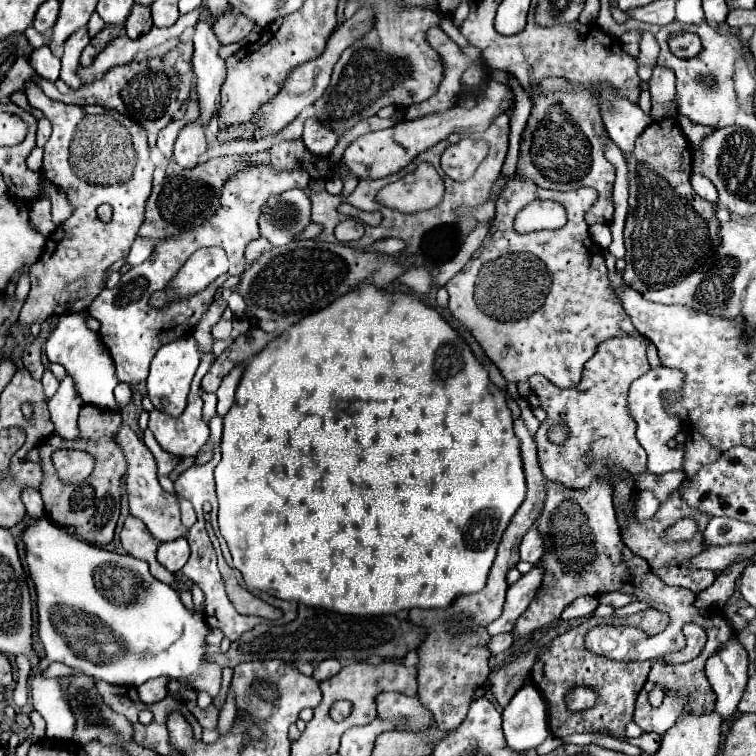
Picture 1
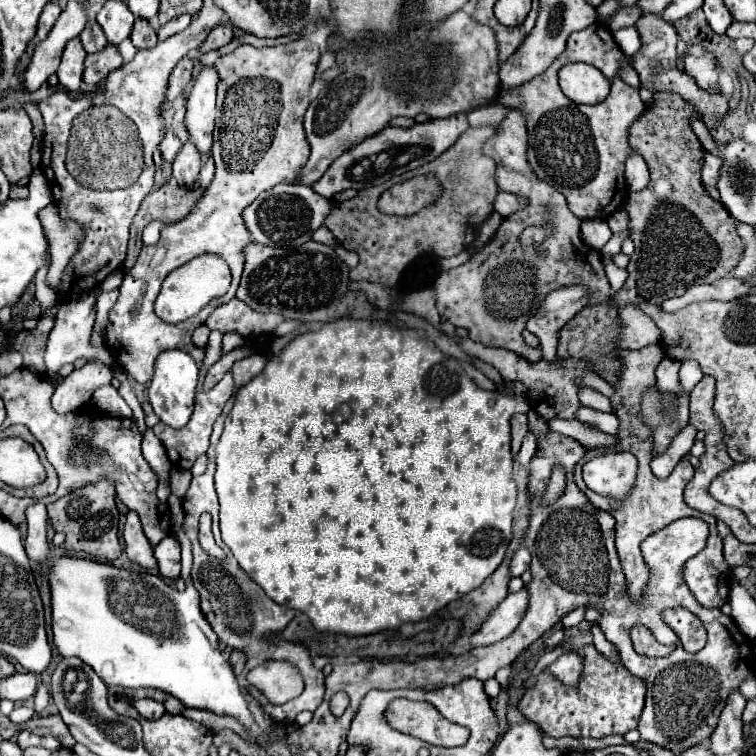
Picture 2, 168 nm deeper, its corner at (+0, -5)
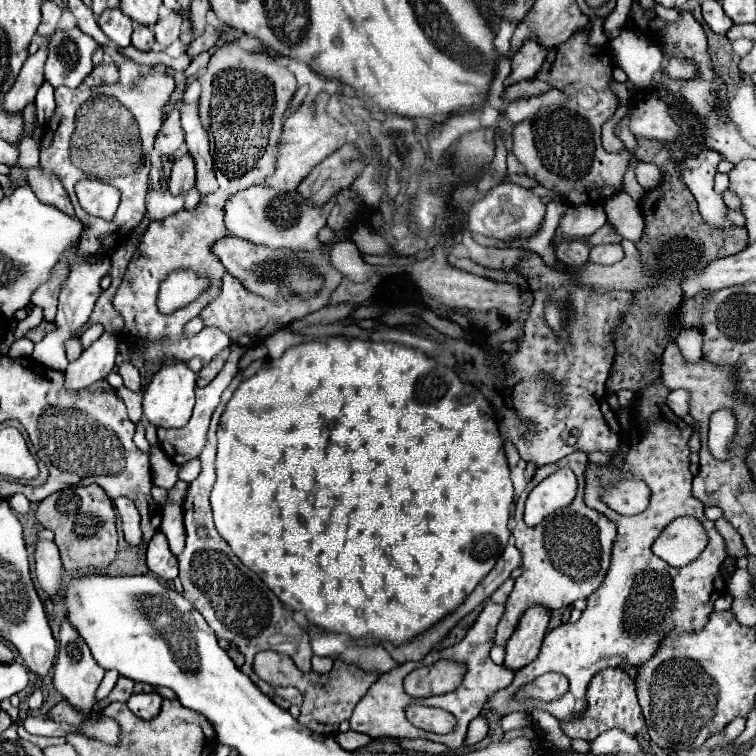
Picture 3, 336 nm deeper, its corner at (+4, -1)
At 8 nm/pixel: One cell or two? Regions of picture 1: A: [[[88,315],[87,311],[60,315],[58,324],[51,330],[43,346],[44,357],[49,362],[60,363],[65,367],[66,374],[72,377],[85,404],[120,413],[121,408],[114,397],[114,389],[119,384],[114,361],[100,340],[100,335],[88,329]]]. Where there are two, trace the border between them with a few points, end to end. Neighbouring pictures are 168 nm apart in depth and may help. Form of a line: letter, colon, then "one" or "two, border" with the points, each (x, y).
A: one

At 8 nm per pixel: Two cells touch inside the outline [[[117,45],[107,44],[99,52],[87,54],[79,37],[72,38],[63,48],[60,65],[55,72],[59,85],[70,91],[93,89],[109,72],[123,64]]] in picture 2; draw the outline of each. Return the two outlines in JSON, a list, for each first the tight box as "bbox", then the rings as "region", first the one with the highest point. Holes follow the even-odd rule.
[{"bbox":[55,37,87,91],"region":[[[79,37],[72,38],[63,48],[60,65],[55,72],[59,85],[70,91],[78,91],[83,87],[83,63],[87,56]]]},{"bbox":[83,44,123,89],"region":[[[107,44],[99,52],[87,54],[83,63],[83,89],[93,89],[101,80],[107,79],[109,72],[123,64],[117,45]]]}]

